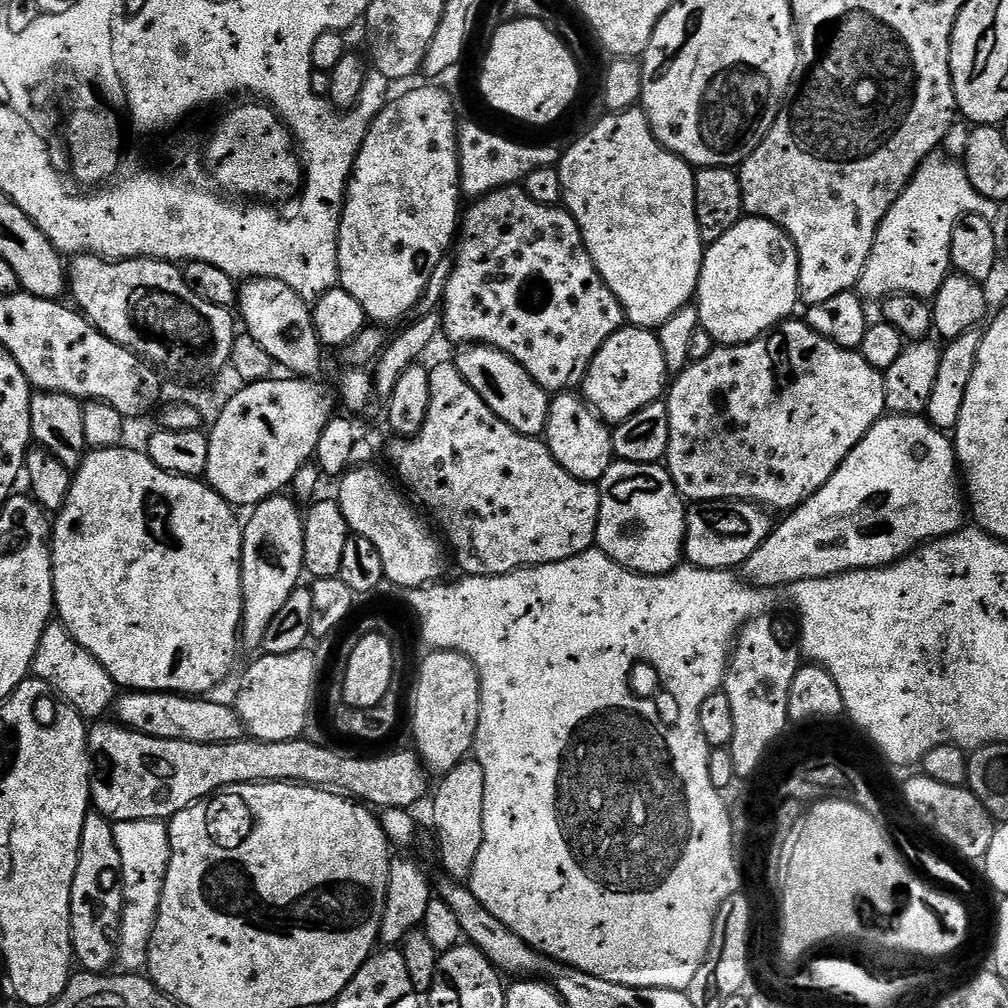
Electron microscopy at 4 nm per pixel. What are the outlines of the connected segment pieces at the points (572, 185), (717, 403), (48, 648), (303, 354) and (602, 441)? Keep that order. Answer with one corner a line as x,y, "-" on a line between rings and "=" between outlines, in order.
635,107
627,112
604,114
585,136
563,149
558,167
564,191
563,207
580,227
586,250
598,274
614,298
618,298
627,323
656,330
674,318
678,310
689,307
700,281
706,251
706,241
700,237
696,217
696,172
691,164
656,141
644,111
=
789,318
777,324
771,332
759,336
748,344
733,344
731,346
713,347
709,356
693,359
683,372
671,381
666,392
668,417
670,418
670,442
666,467
672,475
674,486
681,497
688,502
731,502
733,500
747,500
750,504
759,504
765,509
784,508
791,510
805,504
831,476
836,473
838,466
862,442
864,435
874,427
885,415
884,406
884,372
870,366
859,350
843,348
818,334
803,319
=
59,622
49,623
48,629
42,634
32,672
35,679
48,683
53,693
63,697
85,718
103,717
100,715
113,707
118,696
118,685
112,681
108,671
=
252,278
241,284
244,285
240,288
238,316
246,332
279,367
281,364
282,367
289,368
289,373
300,378
315,377
315,372
320,368
322,345
312,323
309,305
298,293
290,290
286,282
270,278
=
556,394
548,405
546,443
552,457
574,478
585,482
598,482
614,462
612,454
612,428
601,420
579,395

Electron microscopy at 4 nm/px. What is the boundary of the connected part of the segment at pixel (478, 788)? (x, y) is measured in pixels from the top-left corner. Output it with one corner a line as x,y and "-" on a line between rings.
465,758
460,763
443,773
440,785
435,785
436,797
432,800
432,820
436,823
436,840
440,843
440,864
449,872
451,879
464,882
472,875
474,858
478,858
478,850
482,846
484,837
484,823
482,810
484,809
484,771
475,758

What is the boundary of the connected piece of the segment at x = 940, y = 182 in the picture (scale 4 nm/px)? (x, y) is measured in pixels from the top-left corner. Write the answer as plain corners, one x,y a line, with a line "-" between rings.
933,154
925,158
920,169
912,175
912,181
905,186
902,194
890,206
890,210
882,218
876,231
876,241
870,250
870,258
860,275
858,292
865,301
883,301
889,296
931,297
942,286
942,282
950,274
952,259
950,258
950,242
954,234
954,226
962,216
981,216
993,221
998,209
997,201
988,200
970,182
964,173
963,163
951,160
948,156

